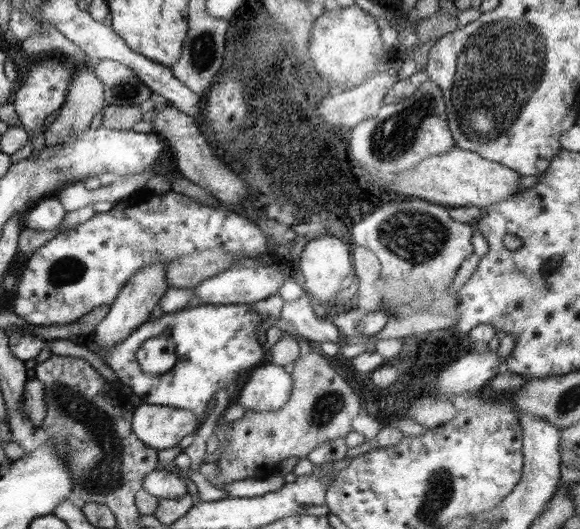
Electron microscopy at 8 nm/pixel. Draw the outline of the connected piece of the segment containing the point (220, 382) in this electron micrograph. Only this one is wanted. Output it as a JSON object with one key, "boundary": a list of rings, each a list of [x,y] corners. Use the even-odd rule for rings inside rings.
{"boundary":[[[250,304],[188,306],[173,313],[164,313],[158,319],[148,319],[132,332],[127,339],[116,345],[98,345],[89,342],[86,346],[112,368],[121,385],[130,387],[143,404],[183,409],[201,417],[208,408],[210,399],[226,386],[240,387],[244,377],[265,362],[265,337],[260,339],[262,319]],[[170,328],[178,361],[167,374],[152,375],[142,370],[135,358],[136,351],[146,340],[156,338]]]}

